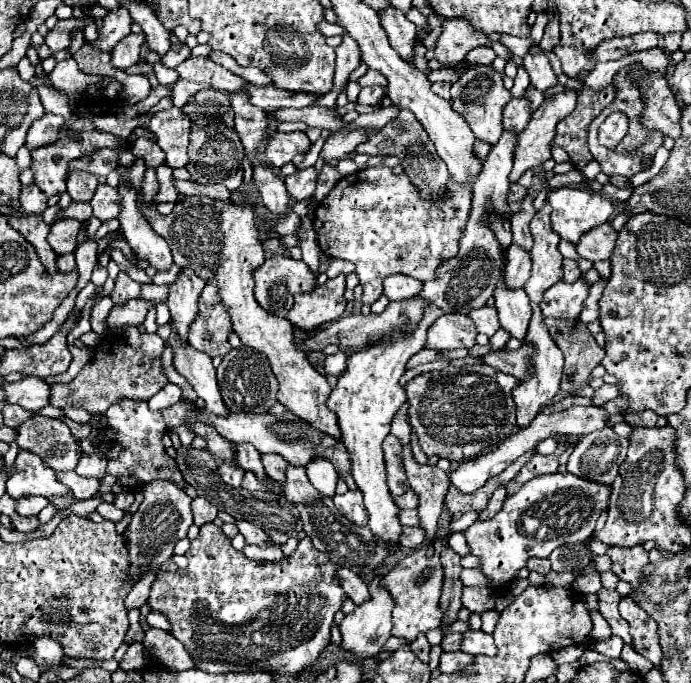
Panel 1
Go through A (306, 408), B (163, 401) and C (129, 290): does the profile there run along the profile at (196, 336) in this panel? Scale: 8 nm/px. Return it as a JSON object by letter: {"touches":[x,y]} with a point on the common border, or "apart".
{"A":{"touches":[221,301]},"B":"apart","C":"apart"}

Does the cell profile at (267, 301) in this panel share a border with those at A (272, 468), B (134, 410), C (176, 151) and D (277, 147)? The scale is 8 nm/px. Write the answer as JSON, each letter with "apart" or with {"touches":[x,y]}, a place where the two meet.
{"A":"apart","B":"apart","C":"apart","D":"apart"}

